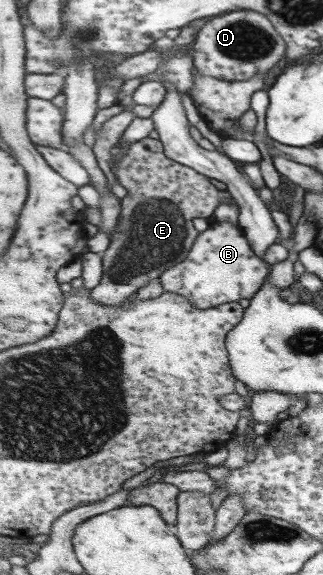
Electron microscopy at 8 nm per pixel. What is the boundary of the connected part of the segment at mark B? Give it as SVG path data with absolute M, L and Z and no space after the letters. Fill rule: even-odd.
M213 221L208 230L199 233L187 256L180 265L164 272L160 281L165 291L180 294L201 309L251 300L263 289L271 267L256 255L242 228L231 222Z

